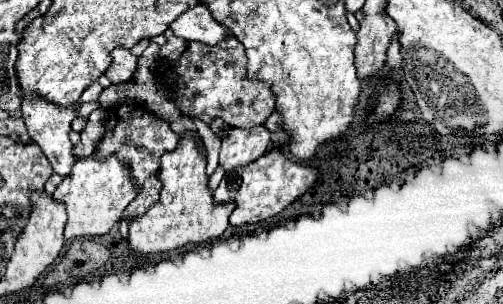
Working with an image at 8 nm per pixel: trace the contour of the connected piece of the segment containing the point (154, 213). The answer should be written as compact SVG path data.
M190 135L182 137L180 147L176 151L162 155L160 181L164 183L164 189L160 193L158 203L154 203L154 207L150 207L146 215L140 215L130 223L128 243L132 251L140 255L166 253L172 249L180 249L184 245L218 239L226 231L232 205L214 203L212 191L208 189L206 157Z

